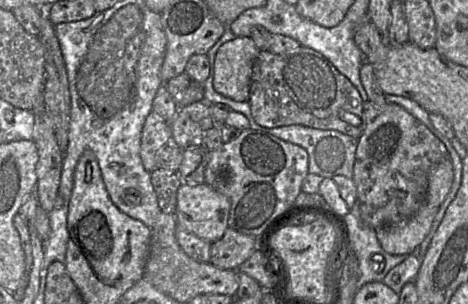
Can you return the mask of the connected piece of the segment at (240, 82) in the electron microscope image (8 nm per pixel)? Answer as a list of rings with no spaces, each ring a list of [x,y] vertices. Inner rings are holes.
[[[236,37],[224,43],[214,58],[215,91],[237,102],[248,101],[252,69],[259,52],[250,37]]]

